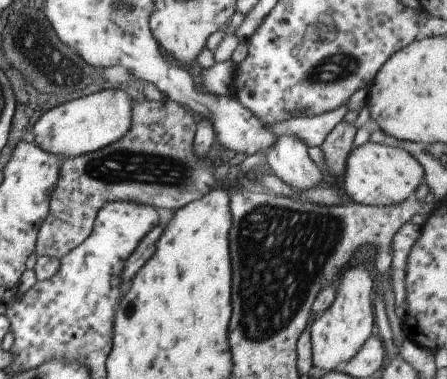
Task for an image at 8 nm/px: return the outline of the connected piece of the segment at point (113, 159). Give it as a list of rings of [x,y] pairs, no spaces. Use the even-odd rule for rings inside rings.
[[[168,97],[160,101],[146,100],[146,98],[134,100],[132,102],[132,128],[124,138],[100,150],[76,158],[63,159],[58,182],[50,196],[48,214],[43,219],[37,236],[35,253],[60,260],[78,248],[92,234],[94,219],[106,202],[139,202],[154,208],[176,210],[202,198],[214,188],[224,188],[229,194],[241,191],[244,184],[240,178],[236,177],[236,172],[233,170],[236,164],[231,168],[218,167],[215,160],[209,157],[196,160],[193,141],[194,128],[182,128],[182,118],[194,118],[191,109]]]

